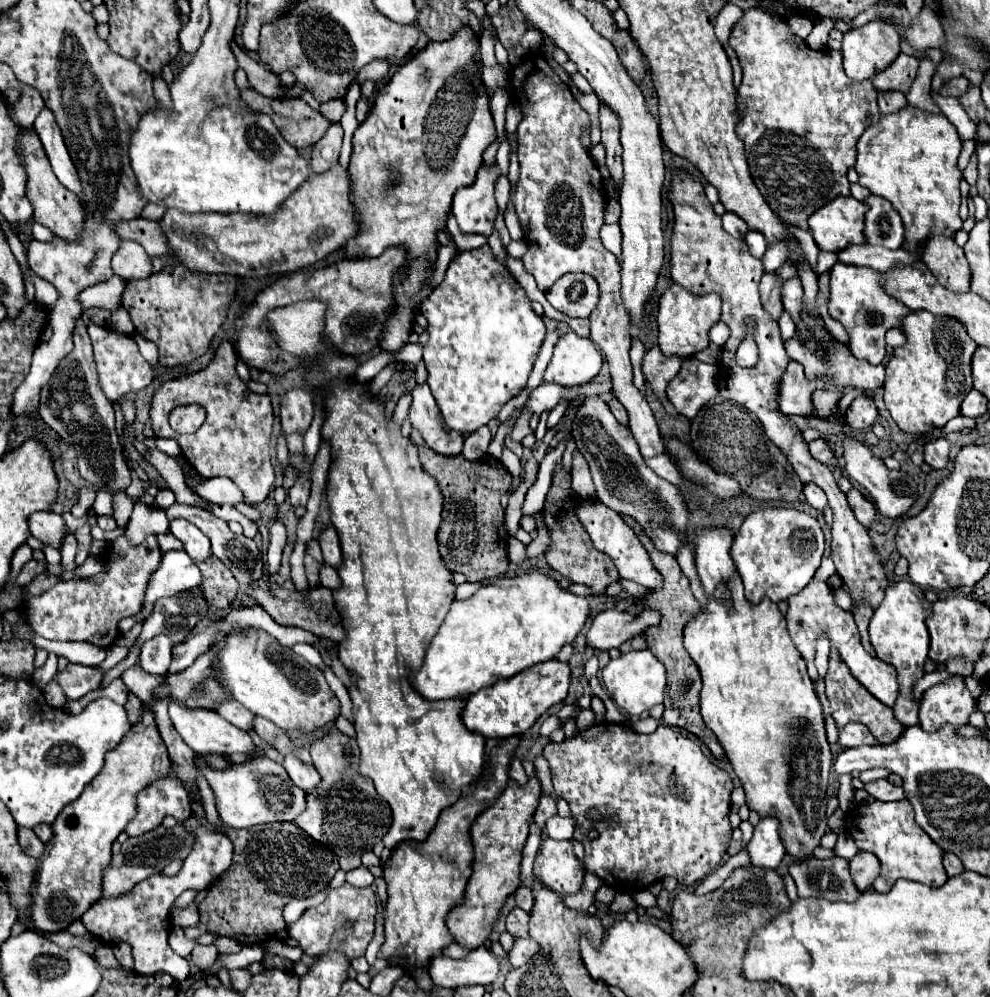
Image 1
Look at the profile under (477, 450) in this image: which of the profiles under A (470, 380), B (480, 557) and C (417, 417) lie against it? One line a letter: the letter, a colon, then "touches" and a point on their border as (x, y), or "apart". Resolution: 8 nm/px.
A: touches (475, 429)
B: touches (472, 460)
C: touches (463, 444)

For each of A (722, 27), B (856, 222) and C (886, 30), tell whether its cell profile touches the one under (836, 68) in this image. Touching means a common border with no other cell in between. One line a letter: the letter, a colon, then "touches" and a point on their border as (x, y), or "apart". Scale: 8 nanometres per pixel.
A: touches (734, 25)
B: touches (821, 207)
C: touches (846, 72)

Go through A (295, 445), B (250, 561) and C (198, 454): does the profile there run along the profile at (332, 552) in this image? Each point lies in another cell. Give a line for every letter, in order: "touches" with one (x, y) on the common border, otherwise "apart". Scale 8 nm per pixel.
A: apart
B: apart
C: apart

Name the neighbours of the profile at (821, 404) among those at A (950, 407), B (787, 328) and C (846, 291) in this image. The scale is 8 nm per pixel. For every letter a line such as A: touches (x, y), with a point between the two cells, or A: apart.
A: touches (884, 378)
B: touches (791, 336)
C: touches (862, 358)

